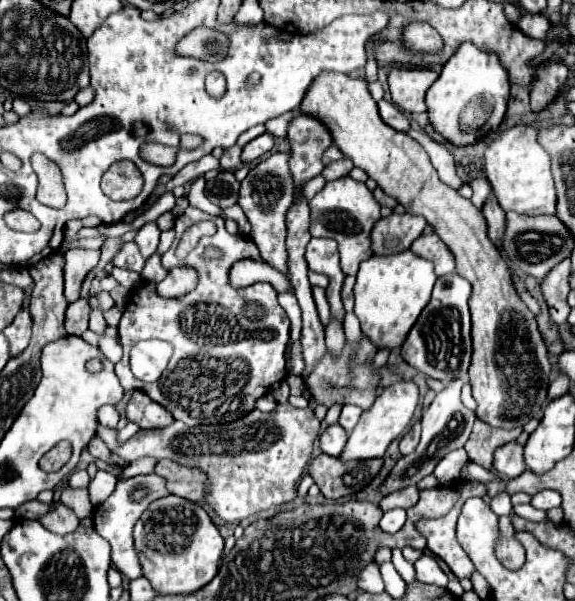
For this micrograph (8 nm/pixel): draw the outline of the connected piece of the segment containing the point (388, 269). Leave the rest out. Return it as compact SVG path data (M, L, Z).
M411 249L391 255L373 255L363 261L355 281L355 315L361 321L363 333L381 347L401 345L427 305L435 279L433 263L415 255Z

